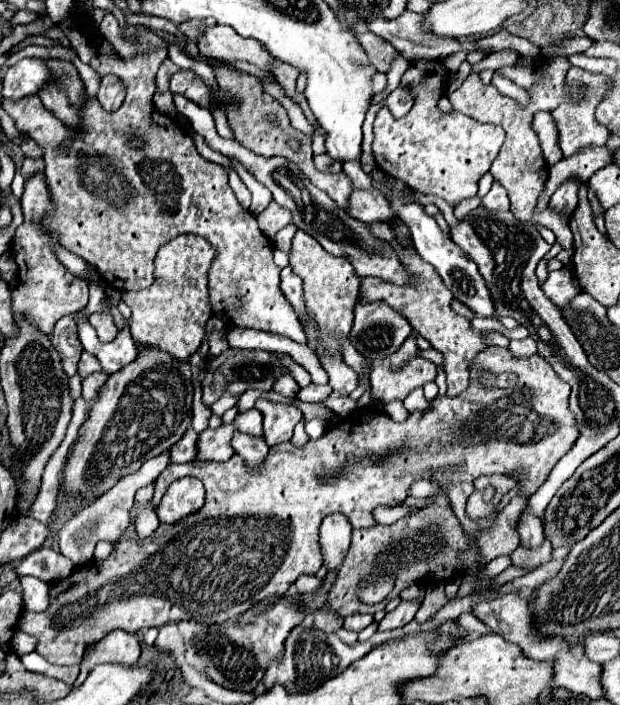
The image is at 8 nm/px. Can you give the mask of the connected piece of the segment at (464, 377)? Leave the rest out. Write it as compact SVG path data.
M374 222L370 224L372 232L384 240L388 240L396 250L398 256L402 260L402 264L406 264L406 268L416 276L414 284L410 286L394 286L388 284L380 278L364 278L360 284L360 302L374 302L374 300L386 300L392 308L396 308L400 314L404 314L408 318L408 322L412 324L412 328L422 334L422 338L426 338L436 350L440 350L444 354L444 372L446 372L446 384L448 384L448 392L446 396L458 396L468 388L468 380L470 380L470 366L472 360L478 356L478 352L482 352L484 348L488 348L486 344L486 332L474 332L472 324L468 318L456 314L450 306L452 302L452 292L444 286L444 282L440 280L438 272L424 260L420 260L420 256L414 250L404 250L396 244L394 234L390 230L388 224L384 222Z

